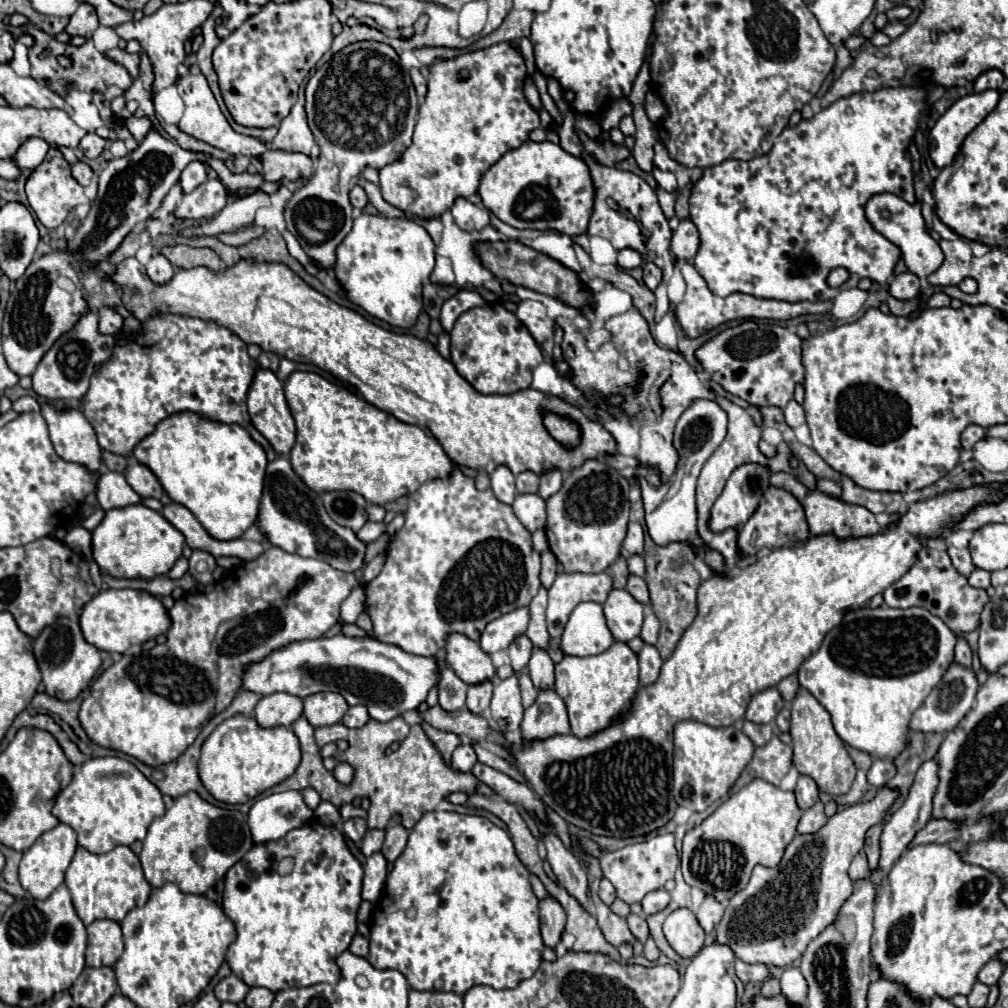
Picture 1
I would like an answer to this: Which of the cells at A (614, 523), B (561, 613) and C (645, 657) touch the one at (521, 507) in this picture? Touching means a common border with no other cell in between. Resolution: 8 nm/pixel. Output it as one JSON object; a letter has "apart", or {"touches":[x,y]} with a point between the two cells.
{"A":{"touches":[545,513]},"B":"apart","C":"apart"}

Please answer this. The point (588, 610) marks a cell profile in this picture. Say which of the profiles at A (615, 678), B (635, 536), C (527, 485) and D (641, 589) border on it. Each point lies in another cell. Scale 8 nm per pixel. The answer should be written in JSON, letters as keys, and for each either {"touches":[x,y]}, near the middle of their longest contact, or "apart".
{"A":{"touches":[589,655]},"B":"apart","C":"apart","D":"apart"}

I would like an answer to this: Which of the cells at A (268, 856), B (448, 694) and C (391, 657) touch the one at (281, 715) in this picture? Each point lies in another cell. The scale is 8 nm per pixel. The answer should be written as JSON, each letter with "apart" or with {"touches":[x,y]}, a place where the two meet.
{"A":"apart","B":"apart","C":{"touches":[284,692]}}

